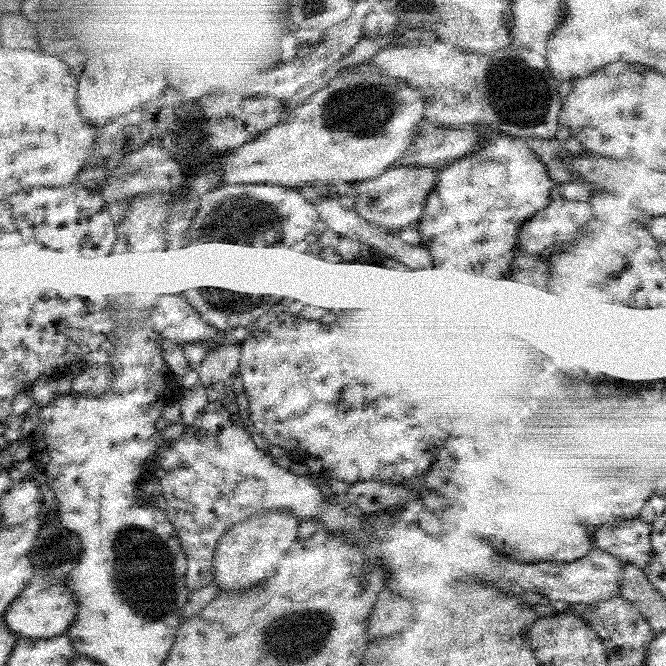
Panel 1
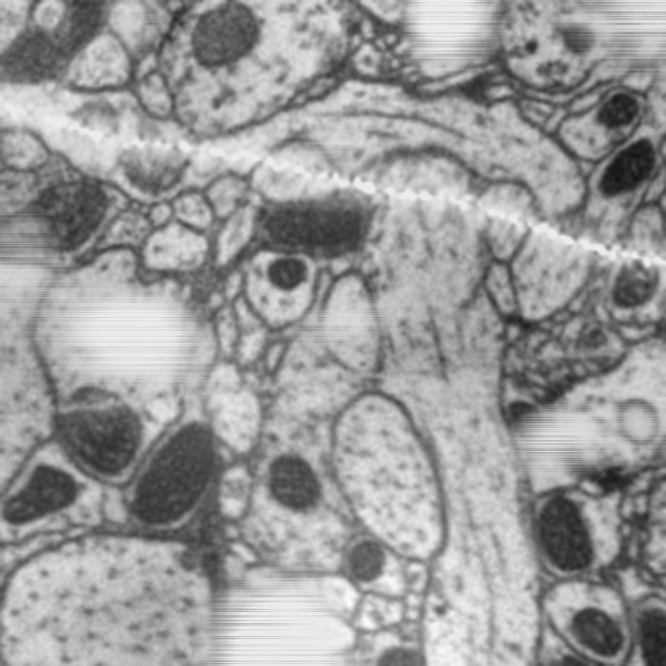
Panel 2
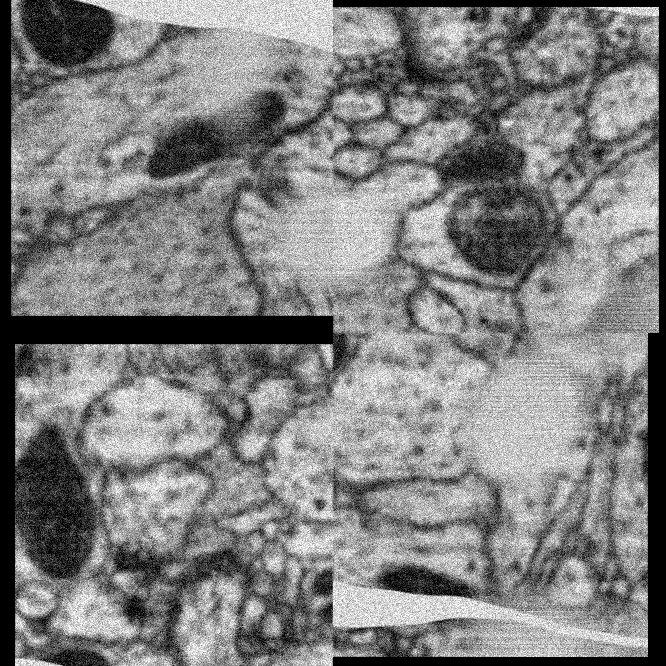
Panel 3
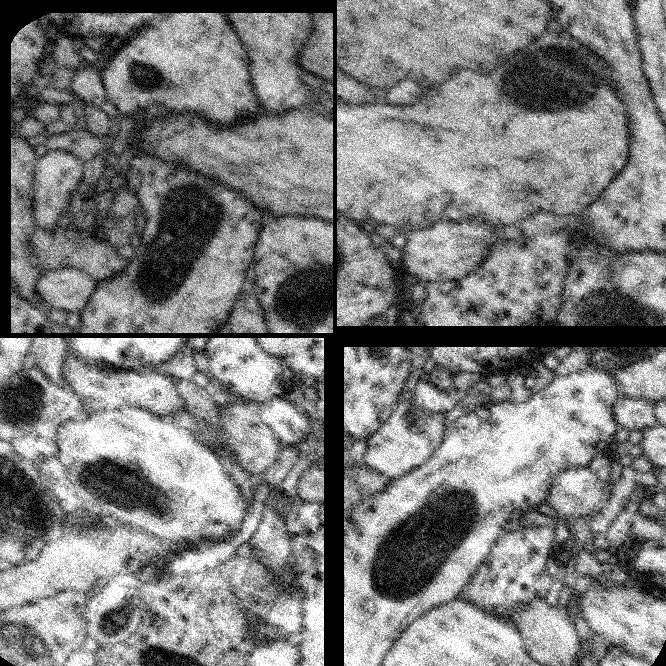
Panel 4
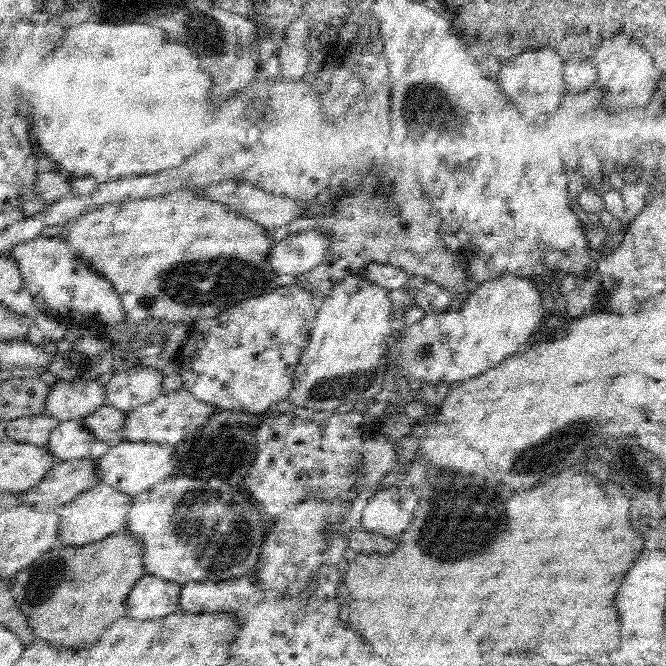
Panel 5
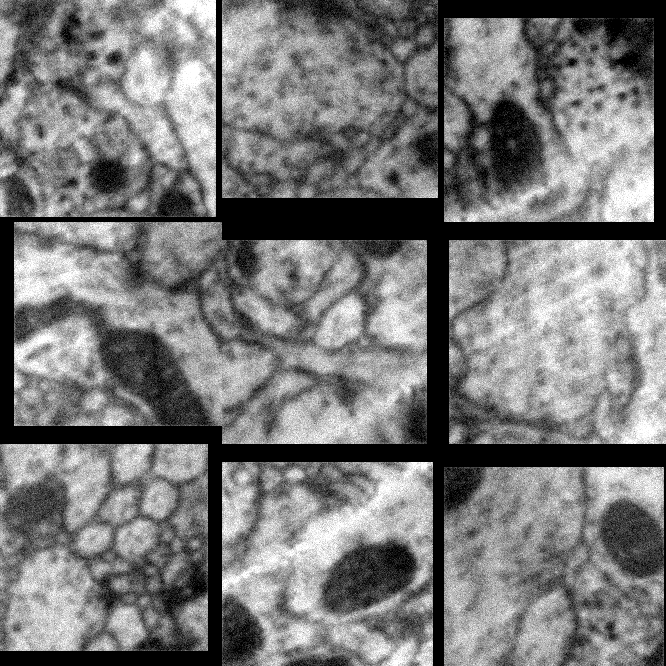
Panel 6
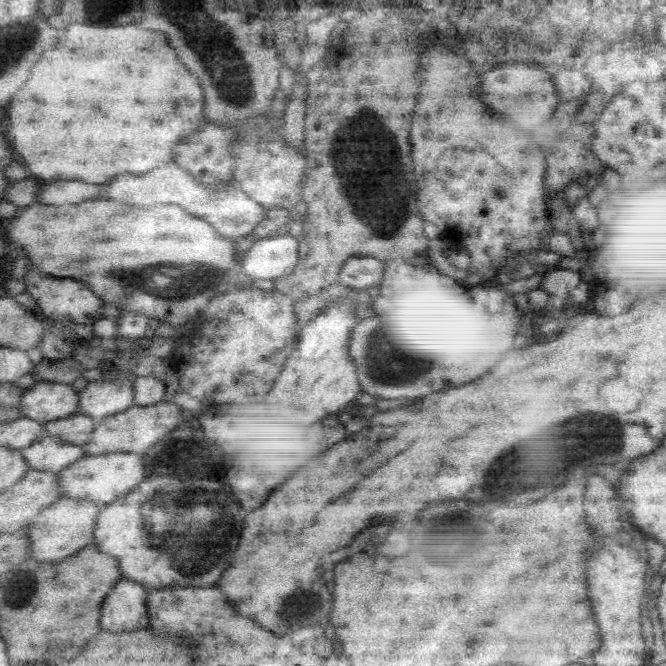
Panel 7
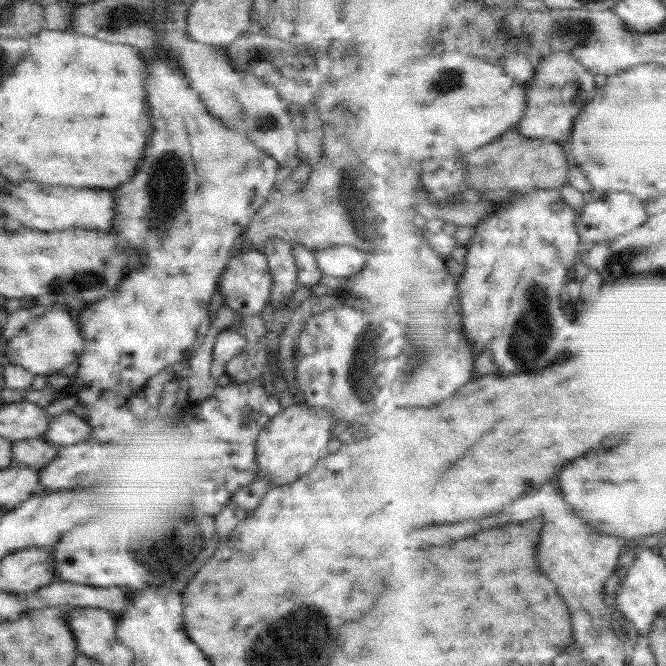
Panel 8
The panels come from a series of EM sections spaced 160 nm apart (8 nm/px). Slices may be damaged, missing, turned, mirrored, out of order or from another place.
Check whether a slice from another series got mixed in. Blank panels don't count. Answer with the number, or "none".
2

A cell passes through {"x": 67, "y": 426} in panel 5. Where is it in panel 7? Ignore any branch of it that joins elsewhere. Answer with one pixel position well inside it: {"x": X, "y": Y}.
{"x": 50, "y": 452}

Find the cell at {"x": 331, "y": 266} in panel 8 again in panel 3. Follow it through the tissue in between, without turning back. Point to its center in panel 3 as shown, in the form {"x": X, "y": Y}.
{"x": 37, "y": 603}

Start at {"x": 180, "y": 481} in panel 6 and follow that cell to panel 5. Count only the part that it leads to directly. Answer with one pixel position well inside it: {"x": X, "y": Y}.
{"x": 19, "y": 467}

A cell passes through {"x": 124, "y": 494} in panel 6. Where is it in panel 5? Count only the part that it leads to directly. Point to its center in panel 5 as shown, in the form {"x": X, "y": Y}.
{"x": 109, "y": 423}

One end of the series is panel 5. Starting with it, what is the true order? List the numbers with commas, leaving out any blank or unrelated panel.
5, 7, 3, 8, 4, 6, 1

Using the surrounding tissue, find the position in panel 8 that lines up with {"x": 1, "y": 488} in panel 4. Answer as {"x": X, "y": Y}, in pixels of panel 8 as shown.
{"x": 527, "y": 26}

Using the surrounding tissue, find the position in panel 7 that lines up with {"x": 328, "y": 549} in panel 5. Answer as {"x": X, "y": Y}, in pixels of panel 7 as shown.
{"x": 318, "y": 548}

